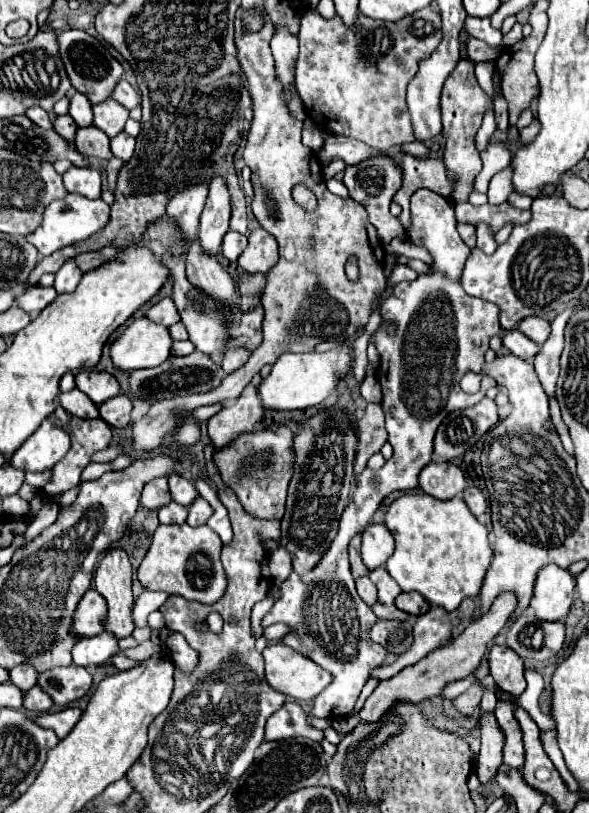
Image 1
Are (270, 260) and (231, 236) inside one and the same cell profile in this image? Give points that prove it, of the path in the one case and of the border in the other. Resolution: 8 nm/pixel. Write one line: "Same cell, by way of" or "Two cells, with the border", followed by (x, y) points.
Two cells, with the border (237, 261), (238, 257), (240, 257), (240, 255), (244, 252), (244, 249), (246, 249), (247, 247), (248, 235)

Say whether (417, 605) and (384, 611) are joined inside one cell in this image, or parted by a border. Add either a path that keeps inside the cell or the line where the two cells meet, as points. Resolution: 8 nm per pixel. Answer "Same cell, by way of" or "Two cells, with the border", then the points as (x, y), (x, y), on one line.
Two cells, with the border (395, 604), (396, 607), (398, 607), (398, 609), (401, 609), (402, 611), (409, 613), (412, 617)

